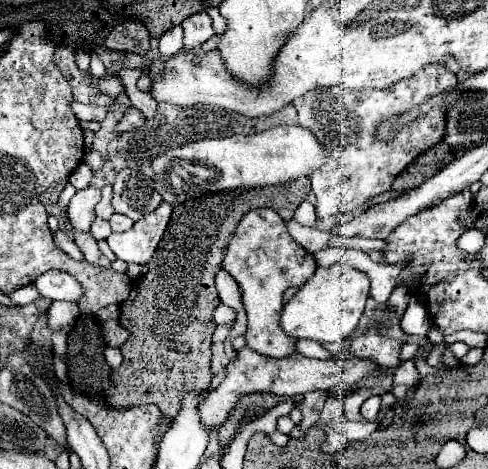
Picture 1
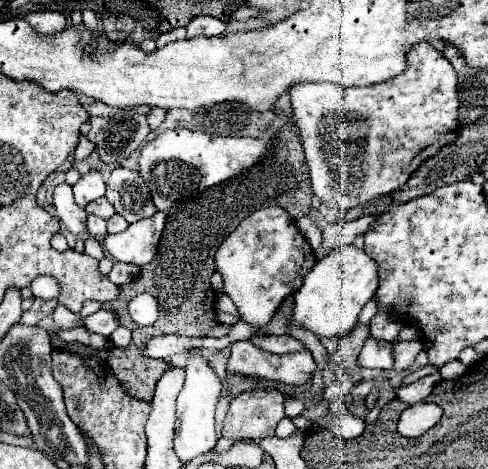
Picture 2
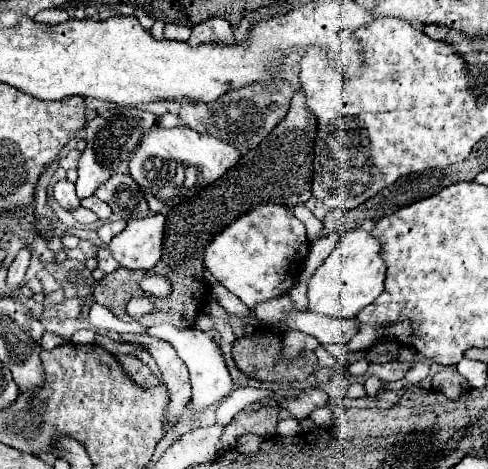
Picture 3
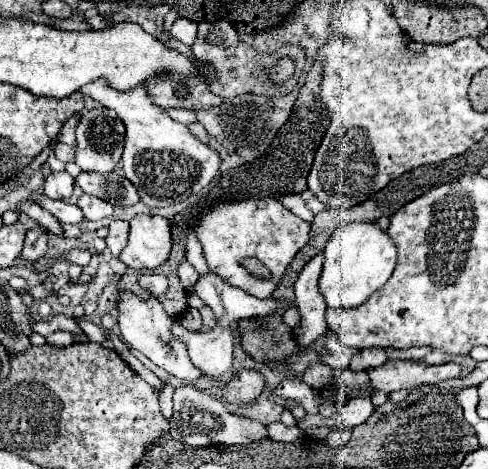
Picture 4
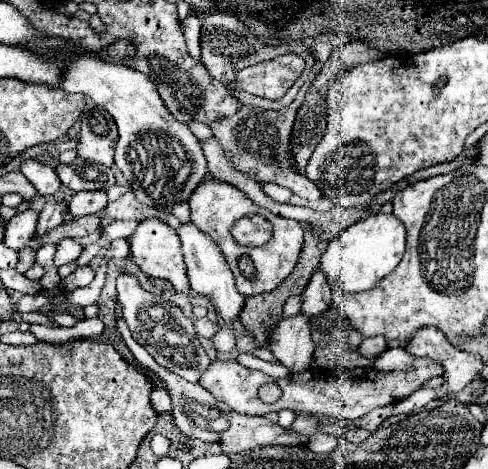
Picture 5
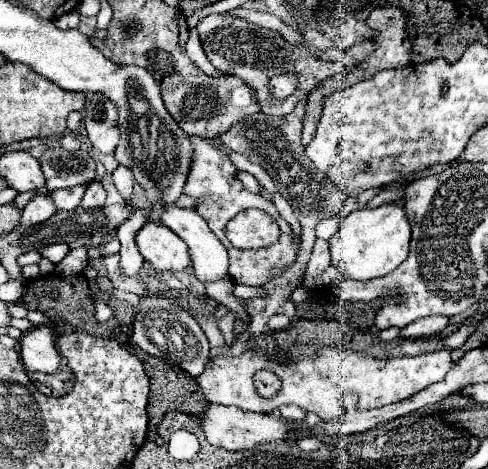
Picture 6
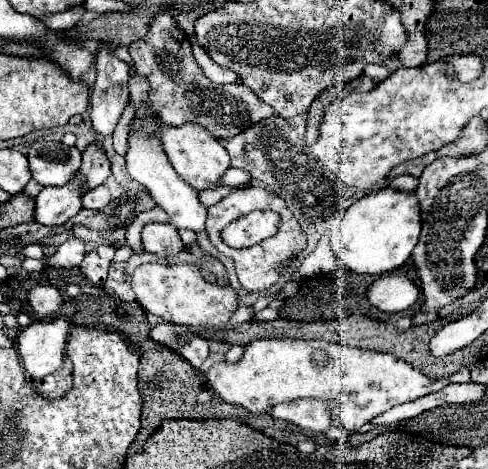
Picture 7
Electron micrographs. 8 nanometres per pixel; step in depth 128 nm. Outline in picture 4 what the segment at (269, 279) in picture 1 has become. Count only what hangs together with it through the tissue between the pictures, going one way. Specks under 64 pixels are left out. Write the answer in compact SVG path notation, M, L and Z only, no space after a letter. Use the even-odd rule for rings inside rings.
M276 198L214 202L216 204L210 204L210 208L206 208L196 220L196 234L204 248L208 268L228 280L228 284L238 286L256 298L270 298L292 258L306 246L310 224L286 210ZM248 256L258 258L272 272L272 284L260 284L258 278L240 266L240 260Z

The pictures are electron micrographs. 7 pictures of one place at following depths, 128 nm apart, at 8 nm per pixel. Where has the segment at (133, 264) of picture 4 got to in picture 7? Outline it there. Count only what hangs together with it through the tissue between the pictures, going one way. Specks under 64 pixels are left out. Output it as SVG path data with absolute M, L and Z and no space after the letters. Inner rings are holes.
M146 224L142 230L142 246L146 252L158 254L162 258L174 258L182 248L180 234L170 224Z

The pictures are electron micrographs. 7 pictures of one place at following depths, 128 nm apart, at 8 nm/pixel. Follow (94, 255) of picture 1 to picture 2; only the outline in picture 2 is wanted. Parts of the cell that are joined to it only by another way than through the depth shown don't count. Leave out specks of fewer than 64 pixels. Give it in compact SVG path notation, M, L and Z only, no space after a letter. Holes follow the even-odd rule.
M64 182L54 188L54 208L64 228L68 228L72 234L86 232L86 212L74 202L70 184ZM88 238L88 240L84 240L84 252L88 254L88 256L92 256L92 258L96 258L96 260L102 260L104 258L104 250L102 250L102 246L100 246L100 242L98 240L92 240L92 238Z

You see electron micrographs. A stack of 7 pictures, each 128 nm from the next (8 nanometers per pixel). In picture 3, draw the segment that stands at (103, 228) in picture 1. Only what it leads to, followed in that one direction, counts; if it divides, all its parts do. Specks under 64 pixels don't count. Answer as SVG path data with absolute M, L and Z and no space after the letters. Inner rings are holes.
M76 208L76 210L70 210L70 214L74 216L76 222L80 224L92 224L92 222L98 222L98 216L92 212L92 210L86 210L86 208Z

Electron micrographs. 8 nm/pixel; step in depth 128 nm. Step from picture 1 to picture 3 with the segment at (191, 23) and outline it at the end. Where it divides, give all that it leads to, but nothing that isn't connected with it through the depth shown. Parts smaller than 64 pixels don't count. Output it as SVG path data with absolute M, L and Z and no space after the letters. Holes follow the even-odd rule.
M212 18L202 24L192 26L192 36L188 40L190 46L200 46L200 44L232 44L234 34L232 26L224 18Z

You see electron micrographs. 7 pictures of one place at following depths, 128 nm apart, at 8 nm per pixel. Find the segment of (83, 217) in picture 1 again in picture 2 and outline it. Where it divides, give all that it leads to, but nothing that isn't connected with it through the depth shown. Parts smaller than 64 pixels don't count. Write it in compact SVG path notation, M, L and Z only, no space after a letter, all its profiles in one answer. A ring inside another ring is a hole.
M90 170L90 172L84 174L72 188L74 188L76 204L86 206L88 202L92 202L92 200L104 196L106 184L104 184L104 180L102 180L100 170Z

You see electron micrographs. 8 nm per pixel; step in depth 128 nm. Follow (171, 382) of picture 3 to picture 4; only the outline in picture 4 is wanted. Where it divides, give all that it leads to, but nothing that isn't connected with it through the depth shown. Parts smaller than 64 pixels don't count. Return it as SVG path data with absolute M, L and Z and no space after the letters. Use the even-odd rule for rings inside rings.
M122 290L120 298L118 298L118 324L120 324L120 332L122 332L122 340L128 342L134 350L142 352L146 358L150 358L156 366L164 368L168 374L180 378L184 384L192 384L194 380L198 380L200 368L196 368L192 364L192 360L188 358L188 350L184 346L184 342L172 338L172 326L176 324L176 318L170 316L160 302L156 300L142 300L138 296L134 296L130 290Z

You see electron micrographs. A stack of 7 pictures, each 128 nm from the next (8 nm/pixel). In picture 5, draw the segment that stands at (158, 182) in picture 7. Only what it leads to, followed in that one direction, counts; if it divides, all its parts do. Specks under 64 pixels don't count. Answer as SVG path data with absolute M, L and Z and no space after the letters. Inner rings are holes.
M188 222L188 224L182 224L178 228L178 236L180 236L180 242L182 242L182 252L184 252L184 262L188 266L188 280L190 280L190 286L194 292L202 294L202 296L210 296L210 302L216 306L218 314L224 318L224 326L218 330L218 334L212 338L214 342L214 348L218 352L230 352L236 344L236 336L234 336L234 330L232 330L232 320L240 314L240 308L244 304L244 296L240 292L236 292L236 286L234 286L234 276L232 276L232 270L228 268L228 262L222 254L222 250L210 240L210 236L206 236L196 224Z

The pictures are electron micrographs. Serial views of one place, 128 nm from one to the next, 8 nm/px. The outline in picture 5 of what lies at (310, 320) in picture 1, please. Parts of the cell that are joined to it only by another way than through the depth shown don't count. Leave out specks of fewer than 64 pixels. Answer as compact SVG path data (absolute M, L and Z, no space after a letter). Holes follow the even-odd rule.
M370 214L346 230L342 230L326 248L320 260L320 268L326 276L342 286L346 292L362 292L378 284L388 276L402 260L406 250L406 230L404 224L394 214Z

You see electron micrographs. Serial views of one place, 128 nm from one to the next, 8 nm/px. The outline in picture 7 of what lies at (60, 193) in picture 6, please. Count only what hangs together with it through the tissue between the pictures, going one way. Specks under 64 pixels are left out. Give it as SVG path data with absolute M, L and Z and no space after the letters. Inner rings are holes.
M90 142L82 152L82 166L80 166L80 174L86 178L86 190L100 186L110 176L110 166L112 164L106 152L96 142Z

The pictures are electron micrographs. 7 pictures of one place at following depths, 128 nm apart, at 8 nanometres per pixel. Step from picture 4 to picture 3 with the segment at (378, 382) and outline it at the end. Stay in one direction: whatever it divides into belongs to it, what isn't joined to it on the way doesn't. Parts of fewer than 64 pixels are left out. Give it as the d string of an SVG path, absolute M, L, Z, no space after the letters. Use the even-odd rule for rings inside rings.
M444 368L442 372L434 374L432 378L432 388L444 392L448 398L458 398L466 390L470 390L470 384L464 376L460 376L454 368Z

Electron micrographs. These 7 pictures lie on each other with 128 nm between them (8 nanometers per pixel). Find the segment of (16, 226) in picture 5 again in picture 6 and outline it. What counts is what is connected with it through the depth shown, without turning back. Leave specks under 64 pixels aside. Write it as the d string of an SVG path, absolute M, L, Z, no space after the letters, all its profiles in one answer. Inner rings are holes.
M36 196L34 200L28 202L28 206L24 208L22 214L22 224L24 226L32 226L38 224L42 220L48 220L52 214L56 214L56 204L52 200L52 196Z

